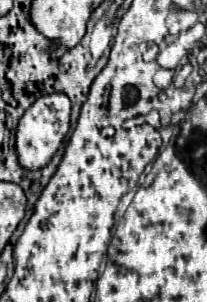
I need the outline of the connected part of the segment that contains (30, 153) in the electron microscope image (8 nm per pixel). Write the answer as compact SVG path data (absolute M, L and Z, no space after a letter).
M56 92L56 94L46 94L40 96L20 118L16 126L16 154L18 154L18 164L24 170L40 170L44 168L50 158L58 152L64 136L68 134L70 128L70 100L66 94Z

